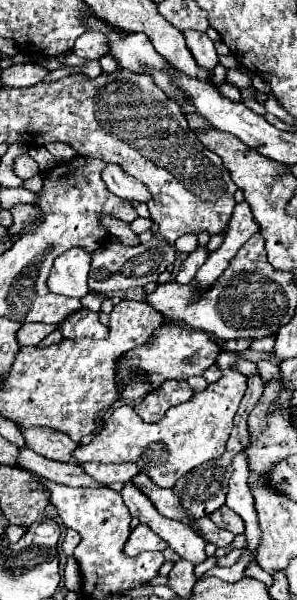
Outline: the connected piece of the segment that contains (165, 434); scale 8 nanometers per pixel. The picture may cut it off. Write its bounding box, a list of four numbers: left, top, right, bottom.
[73,352,247,488]

